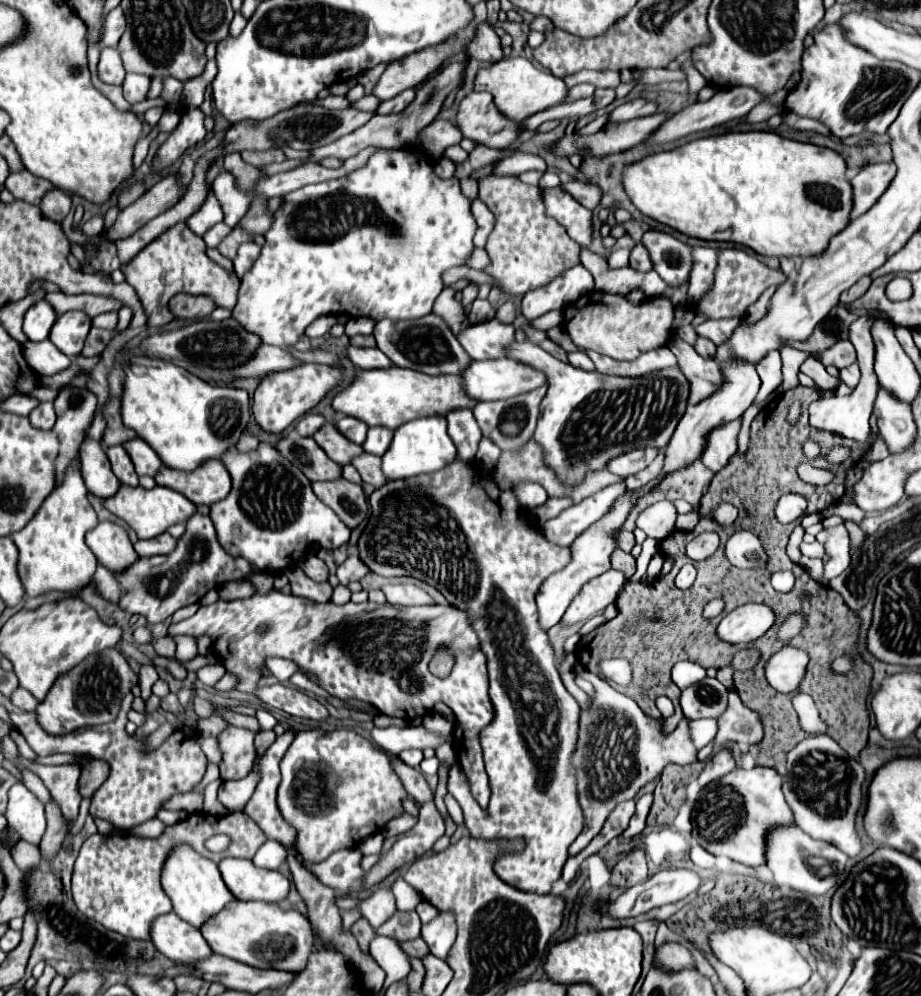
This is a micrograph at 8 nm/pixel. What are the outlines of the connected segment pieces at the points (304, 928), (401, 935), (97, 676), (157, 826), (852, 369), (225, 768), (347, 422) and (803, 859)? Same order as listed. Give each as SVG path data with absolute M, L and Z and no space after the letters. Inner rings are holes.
M228 902L214 918L200 928L204 940L214 954L228 956L254 968L274 968L288 972L302 972L314 948L314 934L310 922L296 910L284 910L276 902Z
M396 911L394 916L390 918L390 922L386 922L376 930L380 936L388 936L400 942L406 940L414 940L421 935L421 921L416 912L400 912Z
M106 648L90 654L78 666L60 674L46 698L36 708L42 728L48 734L66 734L84 726L100 726L116 720L122 698L138 684L138 676L128 666L118 648Z
M154 817L128 830L128 834L145 838L157 838L160 834L162 834L165 827L166 826L162 821L160 821L157 817Z
M857 363L839 371L841 380L851 388L855 388L860 380L861 372Z
M226 726L226 730L218 734L218 748L222 752L218 768L222 780L240 780L252 770L256 758L254 736L256 732L236 726Z
M344 416L338 420L336 424L338 432L342 436L346 436L350 442L356 442L356 444L362 444L366 440L366 430L368 426L364 422L360 422L358 418L352 418L352 416Z
M774 826L766 834L766 866L774 874L776 886L786 886L792 890L808 892L808 894L826 894L828 890L836 888L842 878L846 878L846 862L848 856L842 854L836 846L814 840L806 832L802 832L798 826Z

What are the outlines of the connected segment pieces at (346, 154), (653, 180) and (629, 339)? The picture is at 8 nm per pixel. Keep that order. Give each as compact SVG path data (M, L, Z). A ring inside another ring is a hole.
M452 62L448 64L442 72L434 74L432 78L428 78L416 92L416 100L400 114L388 114L388 116L372 116L370 122L366 122L360 130L354 130L352 134L346 134L342 136L340 140L328 144L328 146L322 146L318 150L312 150L312 162L320 162L324 156L338 156L342 160L358 154L360 150L364 150L366 146L380 146L380 148L396 148L396 150L402 150L402 148L410 148L410 146L416 146L416 140L418 140L418 130L422 130L424 126L428 126L436 114L440 112L440 106L442 102L446 100L446 96L458 88L460 84L460 74L462 74L462 68L464 64L462 62Z
M730 132L708 136L680 150L648 156L624 170L624 188L634 206L686 236L716 242L734 242L762 256L806 258L828 248L832 236L848 226L852 212L852 184L846 178L844 158L822 146L782 138L774 132Z
M592 290L590 294L584 294L582 298L566 306L564 318L566 332L578 346L596 350L614 360L634 360L648 350L664 346L662 332L666 328L662 324L666 322L662 318L668 318L668 298L646 298L640 304L634 304L620 294Z

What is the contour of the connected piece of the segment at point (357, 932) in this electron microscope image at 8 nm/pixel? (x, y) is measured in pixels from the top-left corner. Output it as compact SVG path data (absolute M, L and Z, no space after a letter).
M360 918L360 920L358 920L350 930L352 930L352 934L356 936L360 948L366 952L366 950L368 950L368 944L370 944L370 938L376 936L376 932L372 930L372 926L368 926L366 918Z

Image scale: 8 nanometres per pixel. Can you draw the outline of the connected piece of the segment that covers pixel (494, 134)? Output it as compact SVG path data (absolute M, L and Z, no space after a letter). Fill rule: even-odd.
M470 92L458 104L458 128L466 138L490 148L506 148L520 134L518 124L508 120L486 92Z

